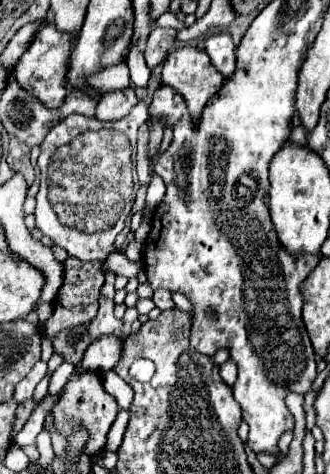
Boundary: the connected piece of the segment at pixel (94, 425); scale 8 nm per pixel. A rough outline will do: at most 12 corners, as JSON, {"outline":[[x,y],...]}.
{"outline":[[74,374],[56,402],[54,430],[88,432],[92,458],[118,414],[100,374]]}

